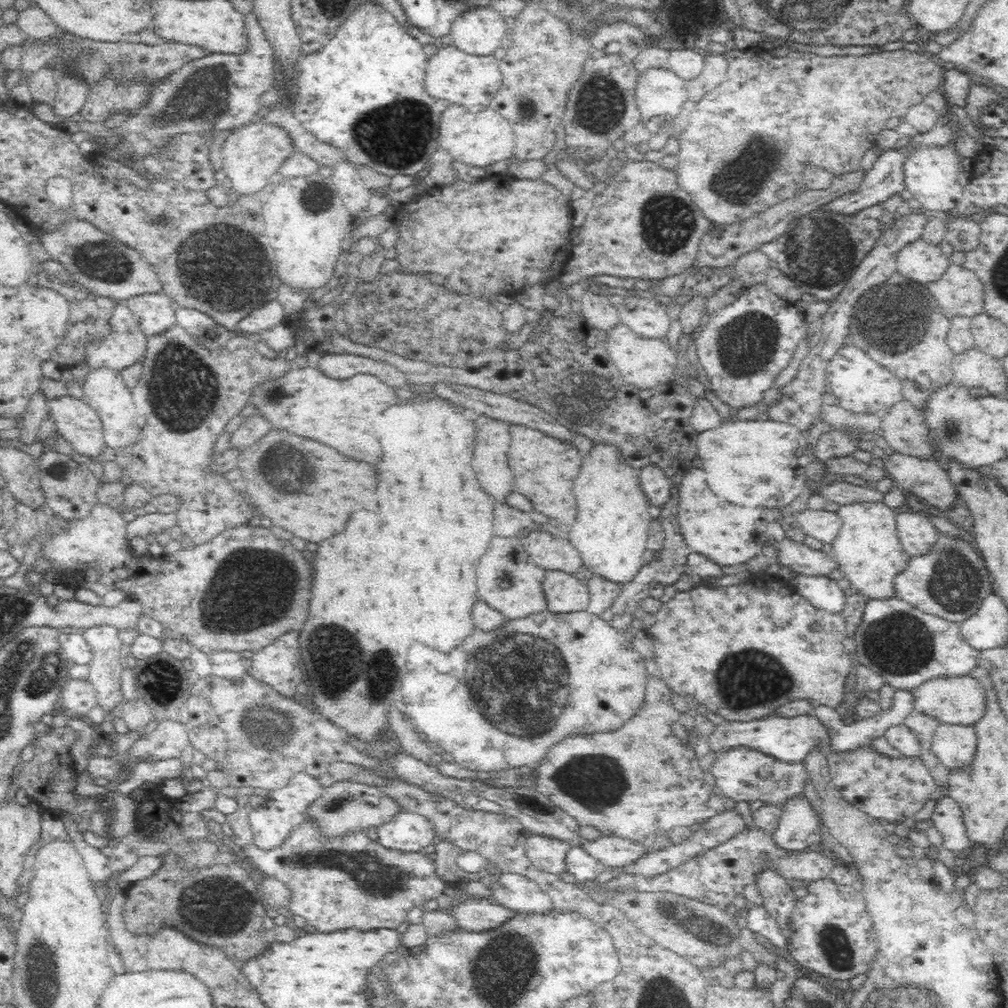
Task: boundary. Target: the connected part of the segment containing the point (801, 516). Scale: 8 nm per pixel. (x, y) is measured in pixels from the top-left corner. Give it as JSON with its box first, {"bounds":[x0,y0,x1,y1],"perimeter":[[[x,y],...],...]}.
{"bounds":[795,510,841,548],"perimeter":[[[810,510],[795,514],[795,521],[805,536],[820,540],[828,548],[841,528],[840,515],[826,510]]]}

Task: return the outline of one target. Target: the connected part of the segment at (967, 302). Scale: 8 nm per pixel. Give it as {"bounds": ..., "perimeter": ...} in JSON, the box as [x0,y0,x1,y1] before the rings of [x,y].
{"bounds":[924,265,984,316],"perimeter":[[[950,265],[938,280],[924,285],[928,288],[928,297],[934,296],[934,304],[938,304],[948,316],[984,313],[984,285],[980,277],[964,265]]]}

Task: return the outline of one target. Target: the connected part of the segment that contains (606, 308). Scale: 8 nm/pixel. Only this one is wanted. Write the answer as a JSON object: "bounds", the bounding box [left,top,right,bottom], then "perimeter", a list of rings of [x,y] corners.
{"bounds":[581,292,619,332],"perimeter":[[[591,292],[581,302],[581,312],[584,320],[592,328],[608,332],[610,327],[619,321],[619,313],[602,294]]]}

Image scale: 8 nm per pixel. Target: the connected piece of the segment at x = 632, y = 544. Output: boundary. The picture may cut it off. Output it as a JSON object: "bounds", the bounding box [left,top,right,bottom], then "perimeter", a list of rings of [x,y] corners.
{"bounds":[568,443,656,586],"perimeter":[[[598,443],[598,446],[594,446],[594,450],[586,456],[582,464],[582,472],[574,480],[574,496],[578,502],[578,514],[576,514],[576,522],[568,530],[568,540],[572,542],[572,546],[578,548],[578,552],[582,552],[581,563],[593,575],[622,586],[628,582],[631,583],[645,565],[642,562],[642,556],[649,547],[647,542],[649,529],[656,521],[655,510],[644,496],[637,473],[638,471],[626,463],[616,446]]]}

